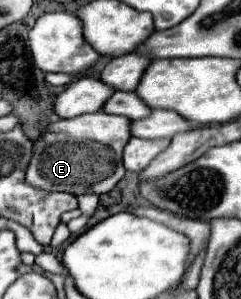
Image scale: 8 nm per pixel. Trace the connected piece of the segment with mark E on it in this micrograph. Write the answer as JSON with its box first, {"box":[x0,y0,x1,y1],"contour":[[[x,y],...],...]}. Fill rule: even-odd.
{"box":[25,112,131,196],"contour":[[[95,112],[95,114],[77,116],[77,118],[71,118],[71,120],[55,120],[33,142],[33,156],[31,156],[29,166],[27,166],[25,182],[31,184],[33,188],[45,190],[45,192],[67,192],[67,194],[73,194],[73,196],[107,194],[125,176],[121,154],[123,154],[123,146],[125,146],[125,142],[129,142],[129,138],[131,138],[129,120],[121,118],[121,116]]]}

